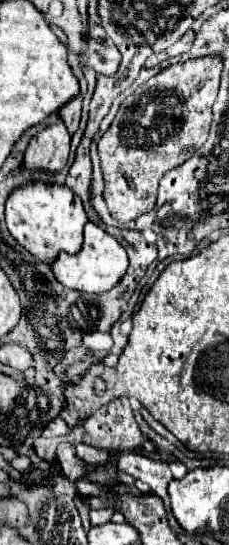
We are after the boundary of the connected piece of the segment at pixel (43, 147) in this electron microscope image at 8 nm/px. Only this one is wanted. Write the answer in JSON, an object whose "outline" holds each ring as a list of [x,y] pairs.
{"outline":[[[57,118],[57,122],[47,126],[41,134],[37,134],[37,138],[31,138],[23,156],[23,166],[27,170],[37,170],[47,174],[61,172],[67,164],[69,142],[71,136],[61,118]]]}

